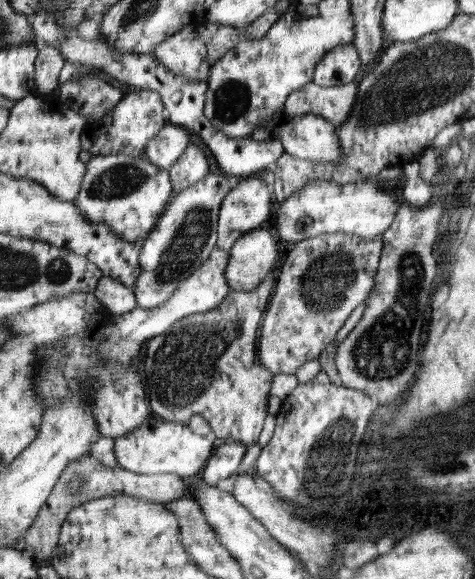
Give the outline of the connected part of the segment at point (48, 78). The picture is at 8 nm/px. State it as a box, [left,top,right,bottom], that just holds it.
[34,43,66,98]

